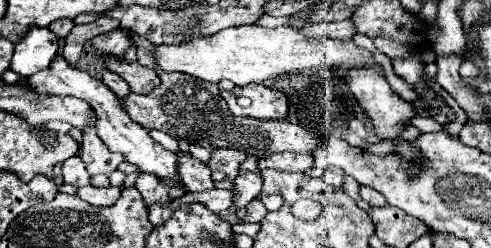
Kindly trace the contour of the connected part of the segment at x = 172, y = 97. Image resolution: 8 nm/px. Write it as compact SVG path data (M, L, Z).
M156 71L156 73L160 75L162 83L148 97L142 95L124 97L124 107L128 107L128 115L132 115L136 123L138 121L144 123L144 127L148 129L164 131L176 139L188 137L192 143L206 149L236 147L248 151L258 159L282 151L312 153L316 149L316 143L322 143L322 137L286 119L252 119L252 117L230 115L216 83L204 83L202 79L192 79L192 75L176 71L174 73Z

